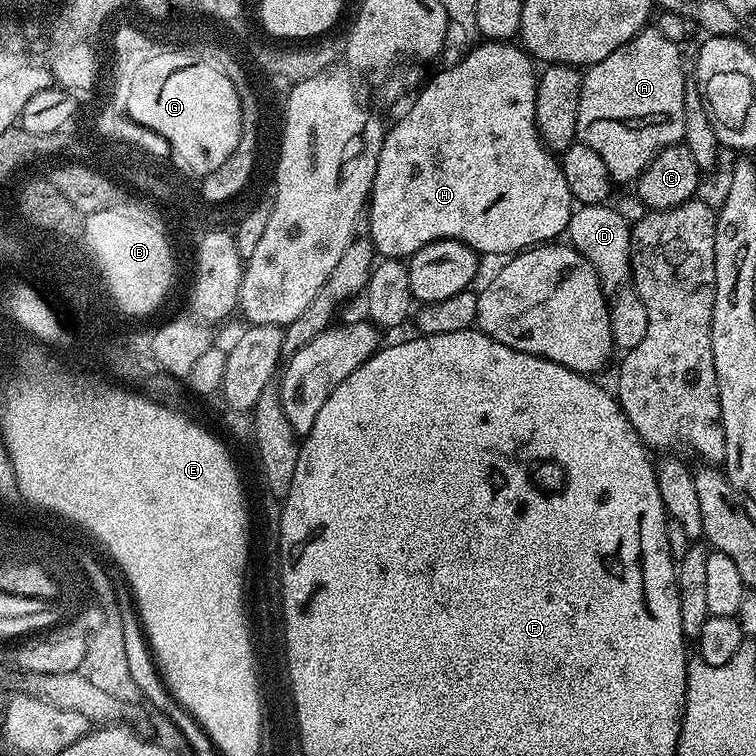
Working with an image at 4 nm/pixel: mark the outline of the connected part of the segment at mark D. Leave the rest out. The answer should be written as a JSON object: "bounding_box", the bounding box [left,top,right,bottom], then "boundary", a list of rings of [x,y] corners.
{"bounding_box":[566,204,649,352],"boundary":[[[583,204],[573,211],[566,236],[572,247],[591,262],[605,293],[612,294],[609,299],[609,312],[613,345],[622,352],[636,349],[642,339],[646,338],[649,319],[636,292],[627,287],[631,283],[631,223],[622,213],[610,207],[610,204]]]}

